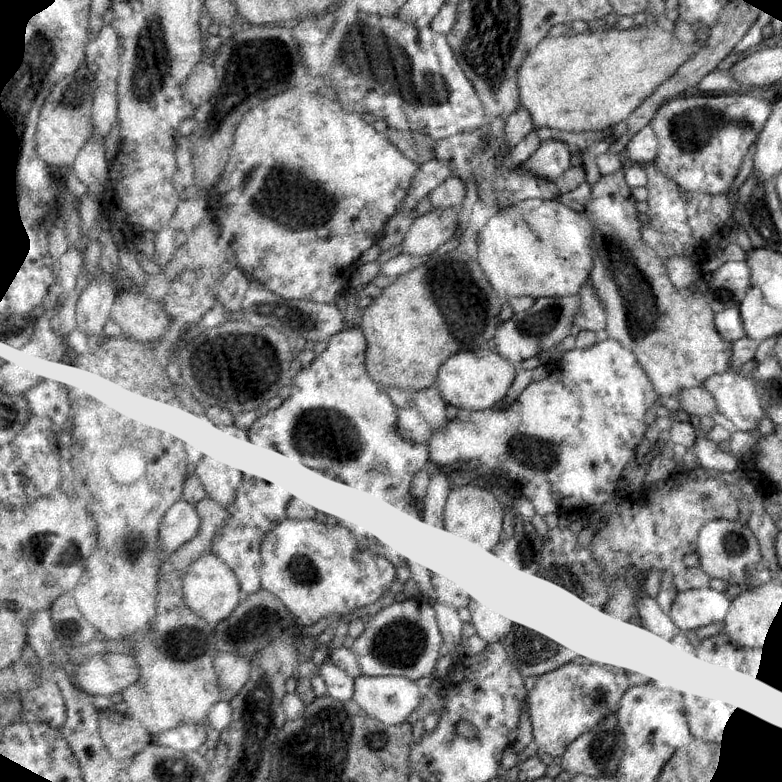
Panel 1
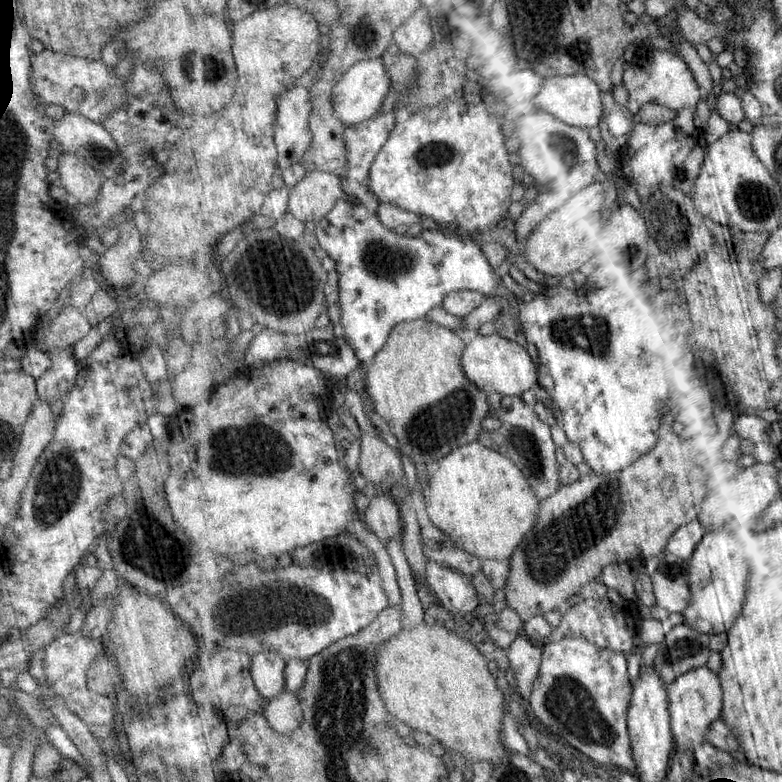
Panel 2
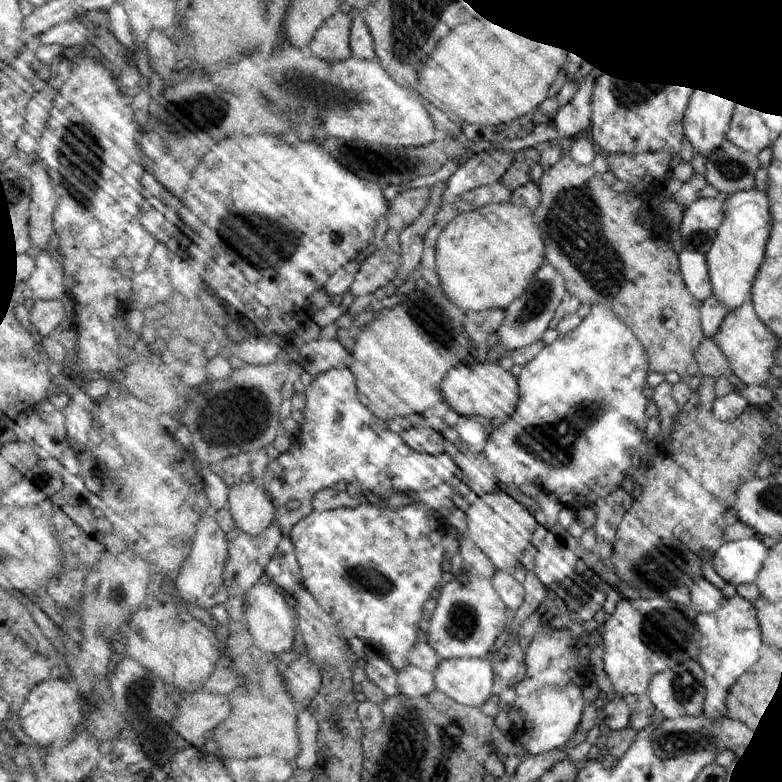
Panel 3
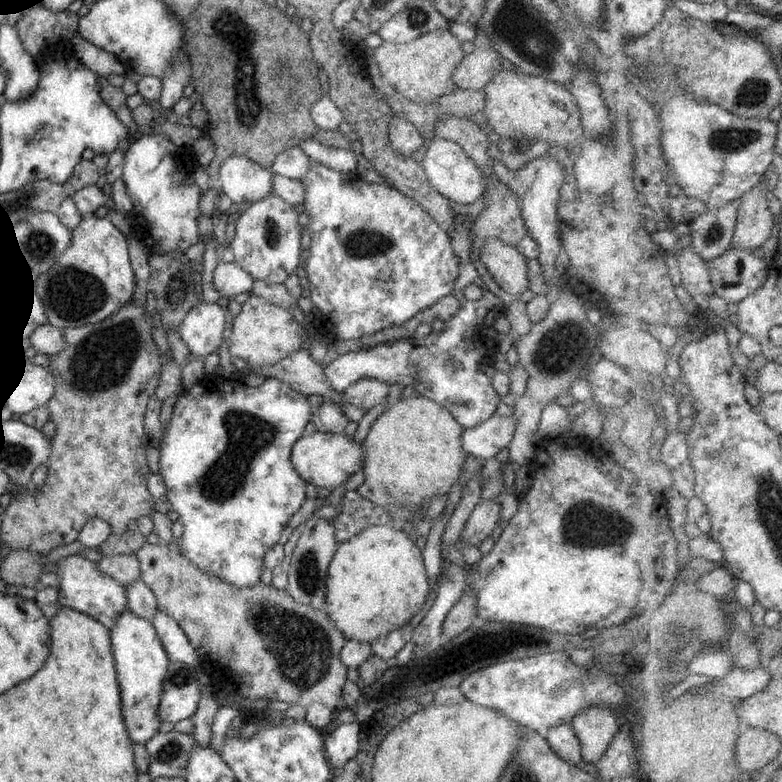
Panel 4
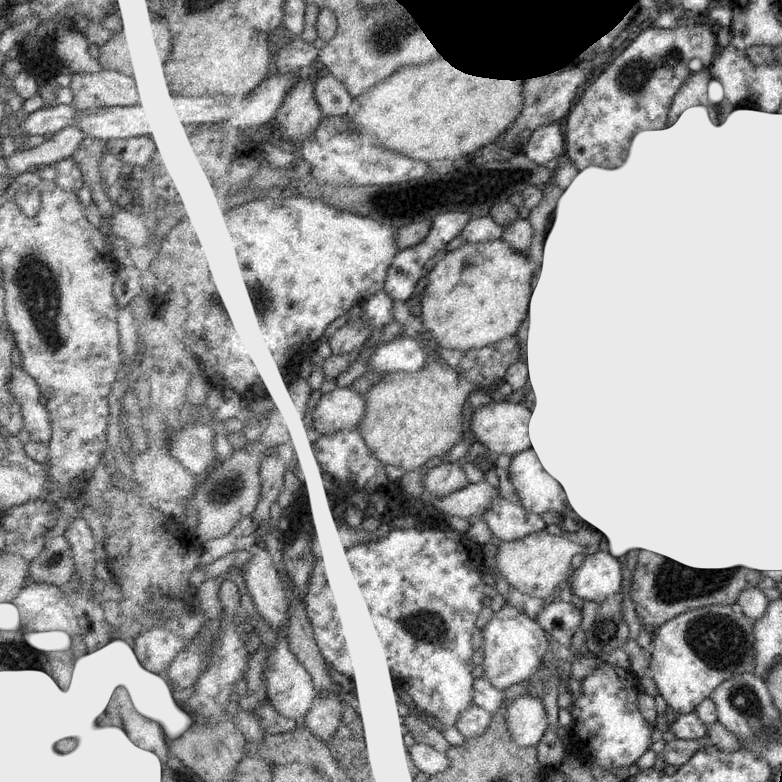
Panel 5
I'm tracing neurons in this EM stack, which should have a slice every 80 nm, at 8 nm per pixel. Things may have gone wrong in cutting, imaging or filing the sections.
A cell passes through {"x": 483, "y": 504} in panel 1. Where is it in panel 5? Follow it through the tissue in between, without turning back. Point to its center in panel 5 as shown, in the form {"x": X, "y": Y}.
{"x": 534, "y": 564}

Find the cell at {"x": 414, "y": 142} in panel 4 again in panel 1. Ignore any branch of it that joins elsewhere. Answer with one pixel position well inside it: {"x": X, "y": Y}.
{"x": 234, "y": 671}

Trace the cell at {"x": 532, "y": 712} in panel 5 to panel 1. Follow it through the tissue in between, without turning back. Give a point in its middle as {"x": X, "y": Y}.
{"x": 390, "y": 701}

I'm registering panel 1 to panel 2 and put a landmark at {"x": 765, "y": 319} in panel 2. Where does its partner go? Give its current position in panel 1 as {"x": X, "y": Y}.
{"x": 679, "y": 562}

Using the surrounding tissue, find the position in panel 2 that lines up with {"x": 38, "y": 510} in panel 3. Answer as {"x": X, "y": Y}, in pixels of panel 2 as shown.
{"x": 114, "y": 131}

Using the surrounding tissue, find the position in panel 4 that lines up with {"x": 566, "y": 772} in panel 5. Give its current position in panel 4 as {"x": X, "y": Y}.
{"x": 186, "y": 131}

